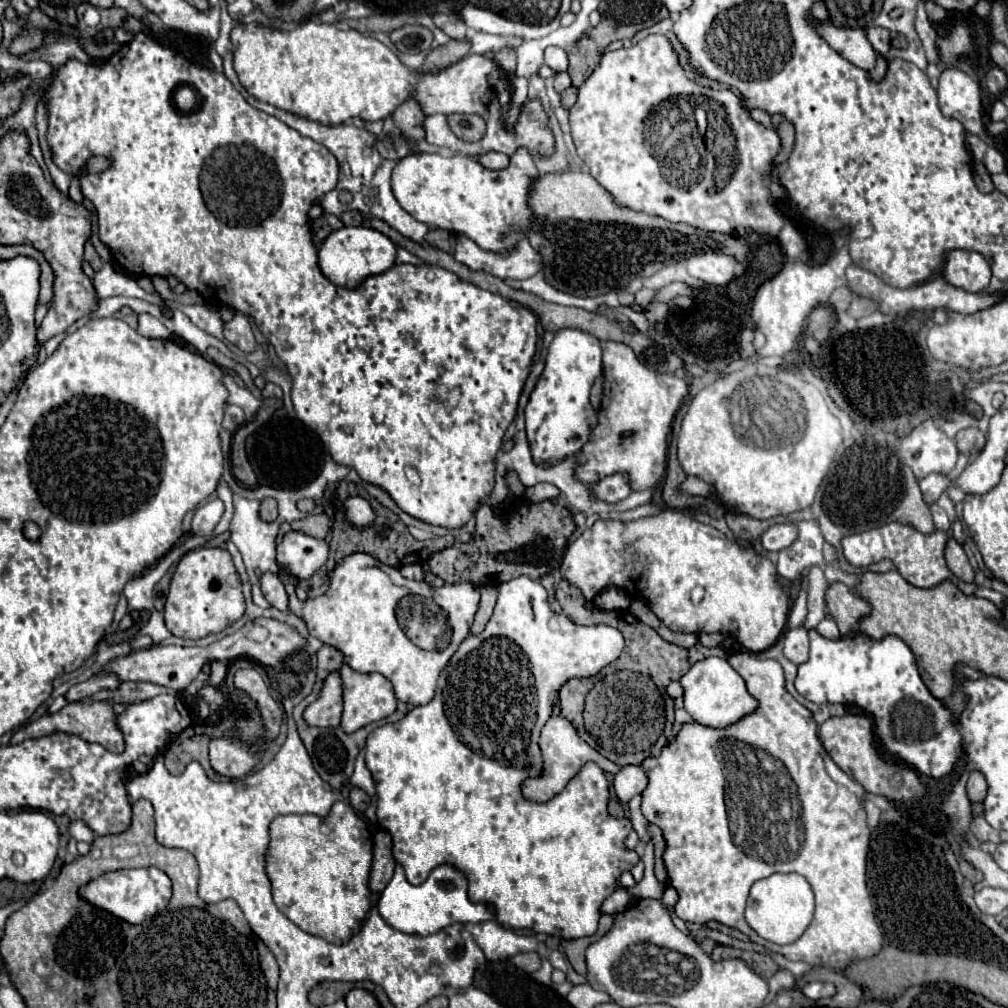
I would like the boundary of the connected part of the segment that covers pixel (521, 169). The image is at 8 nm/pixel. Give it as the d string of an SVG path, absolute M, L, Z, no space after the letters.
M517 149L505 169L487 169L473 157L443 157L439 153L413 153L397 161L391 177L399 205L431 229L467 235L481 249L507 253L529 233L533 211L529 207L539 171L527 149Z

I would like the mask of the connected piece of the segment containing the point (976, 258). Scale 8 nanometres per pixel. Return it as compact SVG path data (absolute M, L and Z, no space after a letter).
M953 249L945 255L943 279L957 289L979 293L989 285L991 267L977 251Z

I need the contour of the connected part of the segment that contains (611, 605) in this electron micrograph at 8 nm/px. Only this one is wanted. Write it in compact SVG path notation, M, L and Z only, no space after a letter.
M607 587L603 589L597 597L595 597L595 603L599 609L627 609L631 599L627 597L627 593L619 587Z

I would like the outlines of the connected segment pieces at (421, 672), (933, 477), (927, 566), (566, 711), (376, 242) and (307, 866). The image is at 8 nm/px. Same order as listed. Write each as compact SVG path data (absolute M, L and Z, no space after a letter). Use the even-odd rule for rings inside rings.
M353 553L343 557L333 571L329 571L327 575L327 591L319 597L311 597L303 603L305 611L299 611L297 607L297 617L301 617L307 625L309 635L317 637L321 643L331 645L335 649L339 649L343 653L343 661L357 673L381 673L385 675L393 687L395 687L395 695L399 701L411 703L411 705L425 705L433 699L435 695L435 685L437 685L437 677L441 673L441 669L447 665L447 661L451 659L451 655L457 651L459 643L469 635L475 613L479 609L479 587L471 585L471 583L451 583L451 585L443 585L443 587L431 587L425 581L409 581L401 575L401 571L397 567L391 565L383 565L379 559L367 555L367 553ZM407 593L419 593L423 597L431 597L437 601L439 607L443 607L449 613L449 621L453 627L453 637L451 637L451 645L445 651L423 651L417 645L413 645L407 635L401 631L397 619L395 619L395 605L397 601L407 595Z
M931 473L929 477L921 479L919 481L919 487L921 487L921 493L923 493L923 499L927 503L935 503L941 495L943 489L947 489L951 485L951 481L945 477L945 475L939 475L939 473Z
M889 523L859 535L849 535L843 539L843 553L847 557L847 561L855 567L867 567L875 561L881 559L891 559L897 567L897 571L915 587L935 587L945 579L951 579L965 595L973 595L973 591L977 589L977 585L973 583L965 583L961 579L957 579L943 557L943 549L945 549L945 541L949 539L949 535L945 531L935 531L933 535L923 535L919 531L915 531L913 527L907 525L899 525L899 523Z
M573 679L573 681L567 681L559 693L561 715L573 723L573 727L579 731L581 737L585 737L581 713L583 713L585 695L591 687L593 687L593 679Z
M341 227L333 231L319 249L319 267L323 275L341 287L355 287L365 277L387 271L397 257L397 245L377 229L369 227Z
M335 803L333 811L327 817L317 815L279 815L269 825L269 849L267 849L267 877L273 885L275 905L301 929L307 933L319 935L325 941L345 943L365 921L369 909L379 901L377 893L371 893L367 887L369 869L371 869L371 833L365 819L361 819L351 805Z

